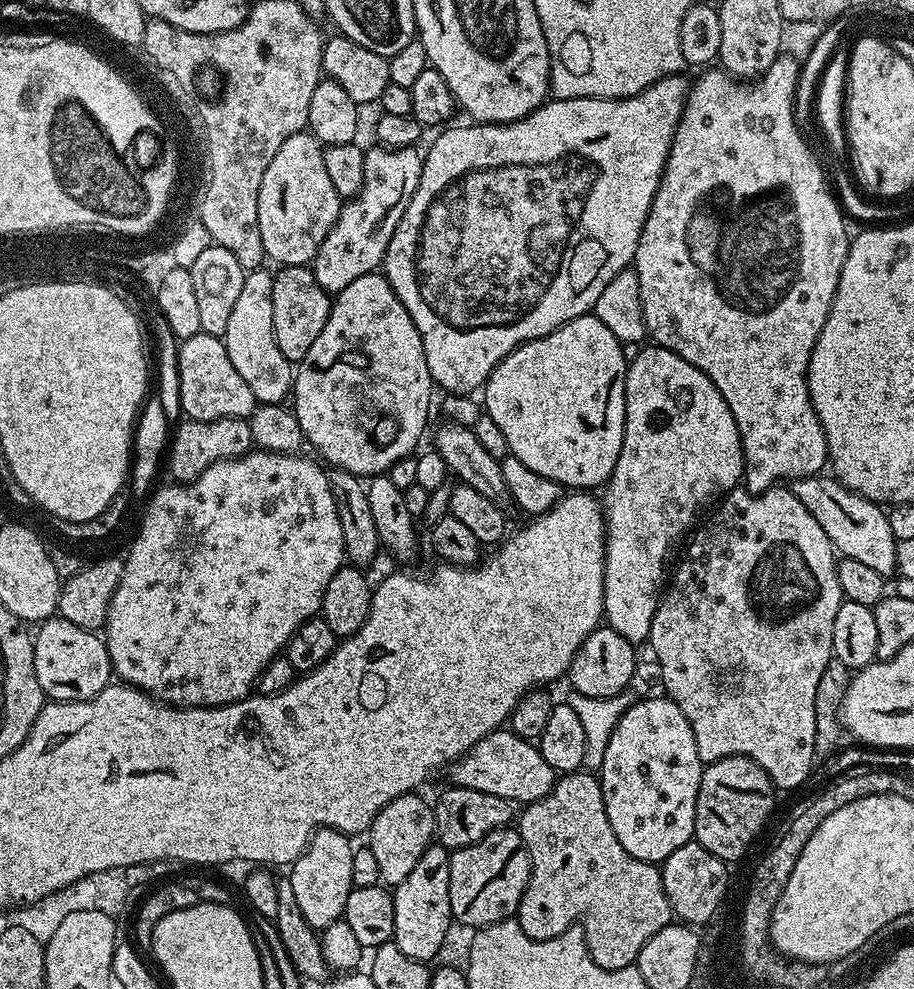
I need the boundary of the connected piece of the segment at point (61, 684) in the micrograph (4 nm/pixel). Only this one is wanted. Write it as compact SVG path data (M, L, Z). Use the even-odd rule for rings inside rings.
M59 618L43 621L34 632L34 674L38 674L38 686L42 686L45 697L52 702L65 700L92 700L113 679L112 663L108 648L96 632L88 632L82 626L74 626L74 622L66 622Z

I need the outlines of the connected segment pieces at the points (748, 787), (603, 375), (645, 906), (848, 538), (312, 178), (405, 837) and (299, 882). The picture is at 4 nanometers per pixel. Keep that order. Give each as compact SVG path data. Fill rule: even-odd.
M731 756L704 765L696 803L695 843L710 850L710 854L719 860L733 862L742 859L748 847L755 842L756 835L763 830L776 804L775 794L766 770L762 770L762 766L758 766L751 756Z
M595 314L579 316L566 322L558 330L537 340L527 340L524 344L518 345L510 354L506 354L506 358L502 358L502 362L498 362L498 366L488 375L488 380L484 383L482 408L486 415L494 418L495 424L502 430L508 443L509 453L516 456L518 462L530 466L530 470L534 470L534 474L542 474L542 478L550 478L568 490L596 490L596 487L599 489L601 486L607 485L614 466L618 462L618 454L622 450L627 373L628 361L624 358L624 344L603 325Z
M587 770L565 772L557 779L556 785L550 790L550 794L546 794L541 800L535 800L534 803L527 805L521 812L524 813L521 816L519 813L518 831L532 863L532 873L528 879L526 890L520 899L518 913L518 919L524 933L532 940L549 940L555 936L561 936L567 928L581 924L590 954L594 958L594 962L598 962L598 966L602 966L606 970L633 967L638 954L642 950L642 946L646 946L646 942L650 942L650 938L654 938L654 934L658 934L658 930L662 930L666 925L673 923L674 917L670 902L666 898L666 890L662 886L659 867L645 860L634 858L634 854L626 854L626 849L622 846L622 842L618 842L618 837L614 835L614 829L610 827L610 818L606 818L606 802L602 798L602 786L599 779L591 771Z
M828 474L793 480L790 490L799 498L802 506L806 506L806 510L810 510L814 522L818 522L818 526L822 526L822 530L826 530L826 538L843 559L862 562L864 565L870 566L870 570L878 570L878 574L885 578L891 577L890 574L893 575L896 572L896 539L894 534L890 534L888 512L881 505L866 499L858 492L851 492L846 485Z
M307 130L286 138L278 154L274 154L274 162L266 166L266 174L262 174L262 190L258 190L258 230L262 234L265 257L273 260L276 266L311 265L322 242L326 242L330 230L338 222L341 207L342 197L326 175L324 148L320 141Z
M409 794L394 798L374 818L366 833L366 846L378 861L378 874L385 885L395 886L404 881L414 870L418 858L436 840L436 813L433 805L428 804L420 794Z
M320 828L312 835L304 853L290 865L290 879L294 886L294 898L298 898L298 910L311 928L323 930L344 915L346 898L353 890L350 878L350 862L354 851L349 837L333 828Z

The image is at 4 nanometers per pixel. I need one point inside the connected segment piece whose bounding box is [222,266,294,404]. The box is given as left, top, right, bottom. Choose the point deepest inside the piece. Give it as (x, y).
(249, 339)

